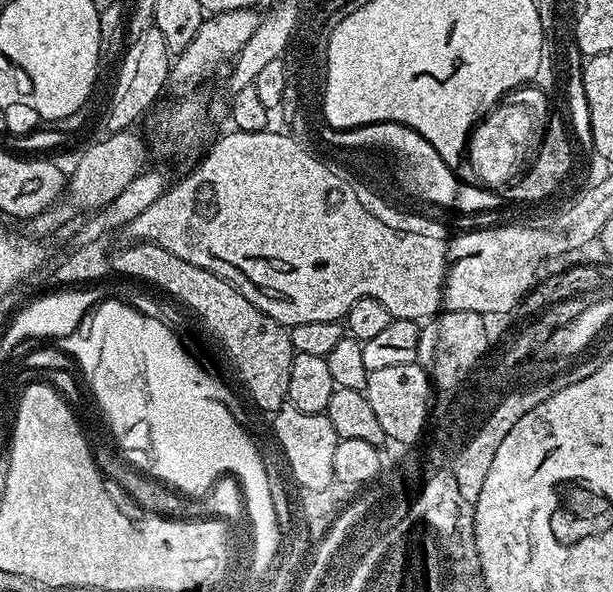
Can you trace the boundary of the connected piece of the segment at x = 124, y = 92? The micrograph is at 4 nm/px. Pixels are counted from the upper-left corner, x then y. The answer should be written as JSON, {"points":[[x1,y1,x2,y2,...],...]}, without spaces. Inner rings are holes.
{"points":[[150,26,148,32,140,32,140,36,133,39,121,55,120,65,117,67,118,79,110,94,110,111,106,114,105,129,113,132,133,127,133,122,161,96,162,89,167,89,171,65,172,55,168,44,164,44,160,28]]}

